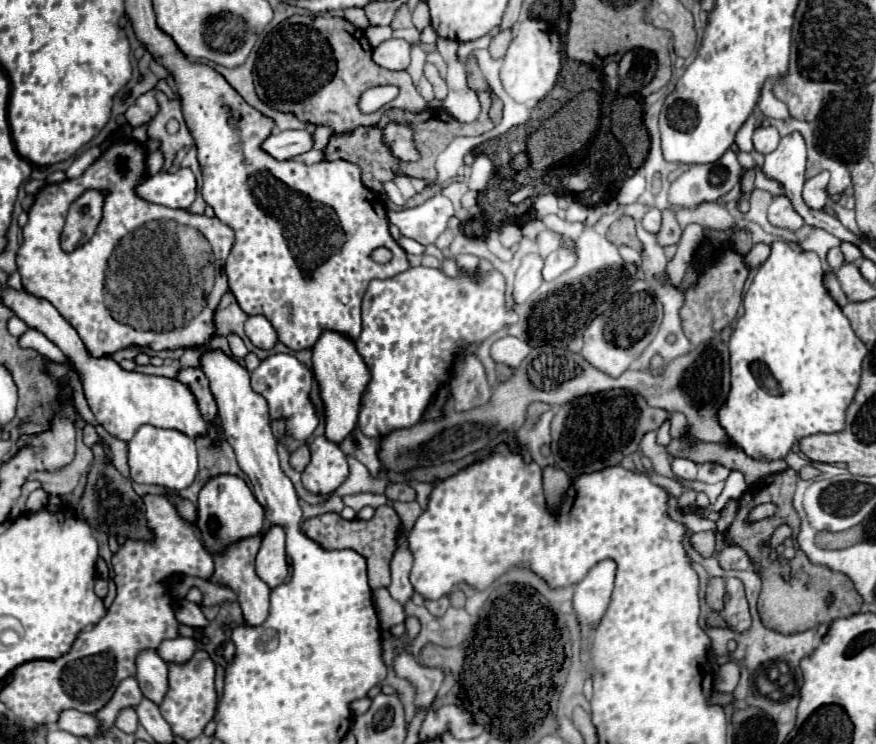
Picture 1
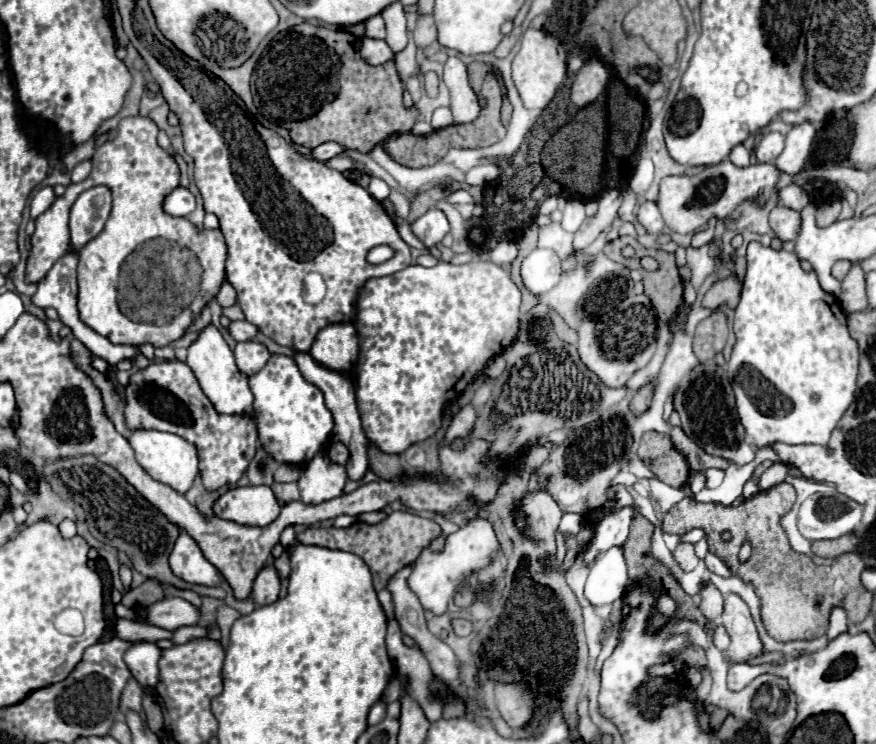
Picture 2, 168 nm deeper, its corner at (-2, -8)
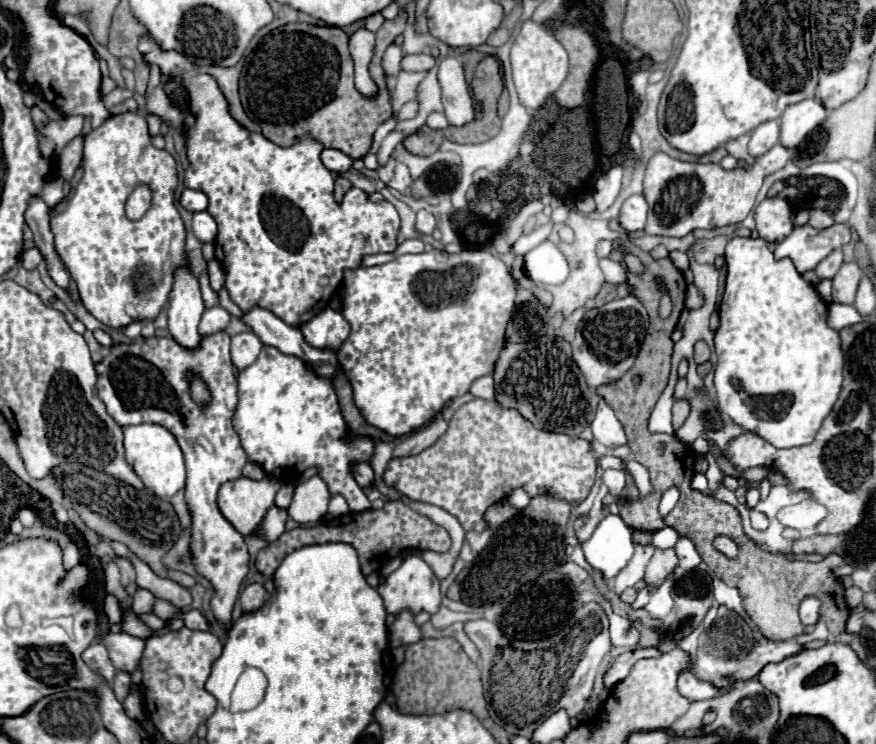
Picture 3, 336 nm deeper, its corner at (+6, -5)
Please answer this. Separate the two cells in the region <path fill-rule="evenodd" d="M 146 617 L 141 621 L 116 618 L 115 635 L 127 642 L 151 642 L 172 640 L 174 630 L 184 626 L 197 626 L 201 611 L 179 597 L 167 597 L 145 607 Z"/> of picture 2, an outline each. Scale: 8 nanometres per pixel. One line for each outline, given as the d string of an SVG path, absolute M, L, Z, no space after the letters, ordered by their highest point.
M167 597L145 607L146 617L143 620L165 628L165 630L178 630L184 626L197 626L201 620L201 611L190 602L179 597Z
M116 618L114 627L115 635L127 642L151 642L155 643L158 640L172 640L174 634L171 630L152 626L144 620L136 621L125 618Z

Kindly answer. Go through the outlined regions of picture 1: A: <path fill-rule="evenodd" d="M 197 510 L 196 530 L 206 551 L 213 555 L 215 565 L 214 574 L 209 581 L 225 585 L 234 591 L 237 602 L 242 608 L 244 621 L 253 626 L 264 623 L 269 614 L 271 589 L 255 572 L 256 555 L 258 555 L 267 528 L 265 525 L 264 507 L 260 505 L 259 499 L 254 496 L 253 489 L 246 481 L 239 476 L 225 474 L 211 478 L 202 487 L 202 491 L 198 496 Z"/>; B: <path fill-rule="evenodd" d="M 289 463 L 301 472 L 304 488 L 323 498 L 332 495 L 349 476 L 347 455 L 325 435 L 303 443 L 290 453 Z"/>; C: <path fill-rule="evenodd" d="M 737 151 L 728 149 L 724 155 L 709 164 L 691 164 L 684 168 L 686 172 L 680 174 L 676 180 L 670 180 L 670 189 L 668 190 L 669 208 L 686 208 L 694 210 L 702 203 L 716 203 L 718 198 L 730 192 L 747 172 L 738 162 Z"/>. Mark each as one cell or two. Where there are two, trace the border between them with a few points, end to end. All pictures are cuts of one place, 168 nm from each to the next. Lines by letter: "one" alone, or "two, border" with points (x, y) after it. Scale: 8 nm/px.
A: two, border (264, 530), (232, 541), (213, 555)
B: two, border (308, 442), (309, 461), (302, 471)
C: one

